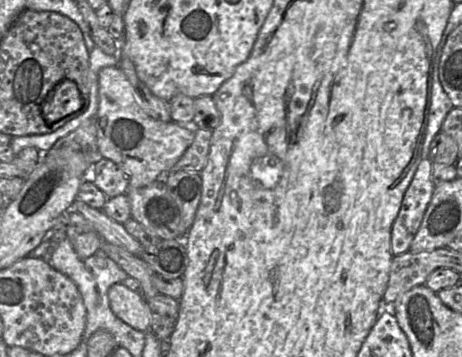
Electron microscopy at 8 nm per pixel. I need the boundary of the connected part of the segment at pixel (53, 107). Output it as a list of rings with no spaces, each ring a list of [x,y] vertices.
[[[73,80],[57,83],[42,102],[41,113],[48,123],[54,123],[81,107],[81,93]]]

